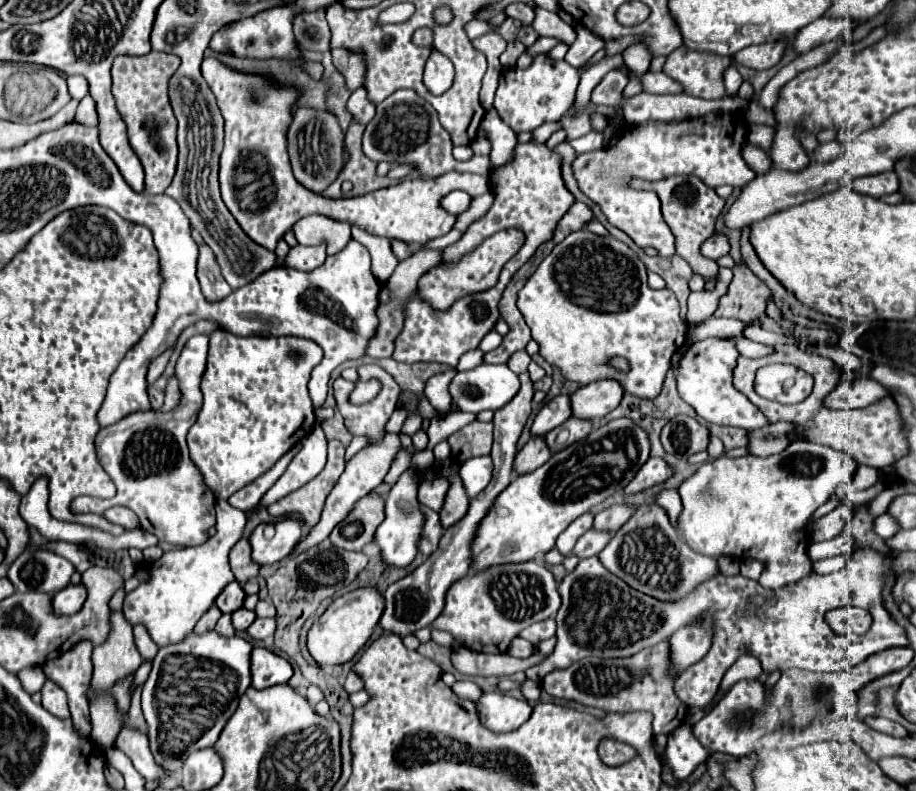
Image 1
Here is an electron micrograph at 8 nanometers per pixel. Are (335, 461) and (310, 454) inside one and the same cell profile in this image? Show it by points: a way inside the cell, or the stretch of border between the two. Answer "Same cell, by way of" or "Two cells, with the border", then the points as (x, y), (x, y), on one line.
Two cells, with the border (265, 510), (271, 504), (286, 498), (291, 492), (302, 488), (323, 470), (328, 458), (328, 441)

